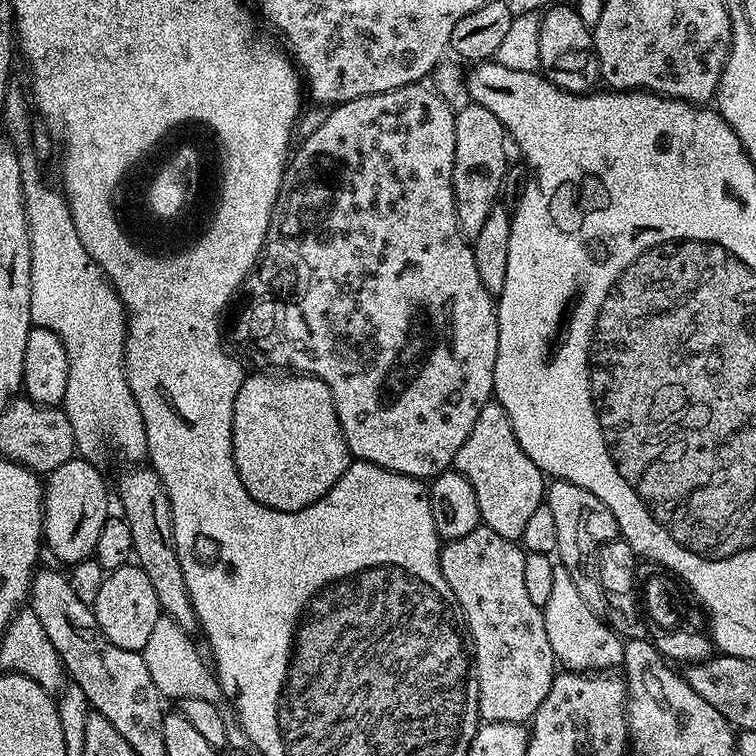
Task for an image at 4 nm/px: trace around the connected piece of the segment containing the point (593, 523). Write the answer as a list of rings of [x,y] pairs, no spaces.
[[[553,479],[546,488],[546,503],[550,514],[554,514],[554,523],[558,529],[558,546],[555,555],[560,556],[559,563],[574,578],[574,586],[578,586],[578,594],[586,601],[590,610],[603,613],[606,608],[604,587],[600,584],[598,553],[606,542],[617,539],[618,529],[614,514],[590,490],[582,486],[574,486],[565,480]]]

